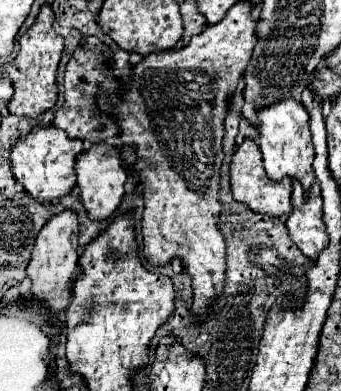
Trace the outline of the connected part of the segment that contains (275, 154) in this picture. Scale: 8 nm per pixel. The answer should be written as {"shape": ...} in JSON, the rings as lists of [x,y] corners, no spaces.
{"shape":[[[284,98],[270,106],[258,108],[256,116],[260,120],[256,142],[260,146],[268,176],[272,180],[280,180],[284,176],[296,178],[308,190],[310,184],[314,182],[314,170],[312,170],[314,146],[312,146],[312,136],[308,130],[308,112],[304,104],[298,102],[296,98]]]}

